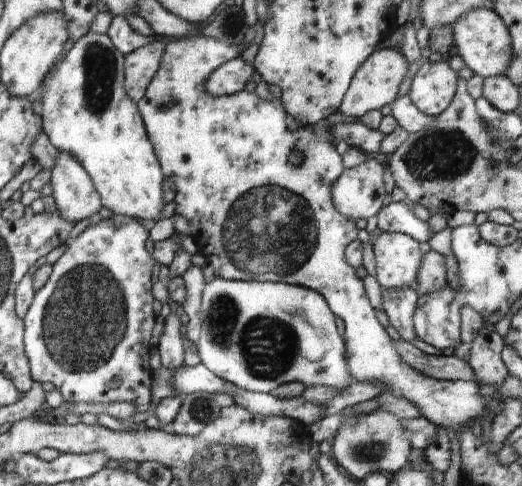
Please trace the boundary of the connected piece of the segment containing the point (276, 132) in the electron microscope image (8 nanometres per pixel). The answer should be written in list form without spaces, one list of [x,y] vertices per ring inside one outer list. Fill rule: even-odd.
[[[203,35],[168,40],[160,61],[159,69],[155,77],[151,80],[149,87],[146,89],[144,98],[137,102],[139,115],[143,118],[144,125],[147,126],[148,137],[151,138],[151,142],[153,146],[155,146],[156,156],[159,158],[164,176],[166,178],[172,178],[177,187],[177,194],[173,200],[177,203],[175,214],[181,215],[187,220],[189,220],[189,218],[199,218],[199,222],[195,222],[195,224],[197,224],[195,230],[199,228],[199,234],[197,234],[195,238],[197,238],[196,244],[203,244],[201,254],[206,259],[206,265],[212,264],[215,269],[215,276],[227,281],[270,281],[271,283],[286,283],[287,285],[306,287],[320,293],[321,296],[325,298],[325,301],[328,302],[328,306],[335,316],[345,321],[345,345],[348,349],[349,371],[351,372],[353,380],[359,383],[378,383],[379,385],[384,385],[387,389],[391,389],[391,392],[394,390],[399,391],[401,397],[411,402],[411,405],[414,405],[420,411],[420,414],[433,425],[459,431],[463,426],[471,426],[475,418],[479,417],[483,419],[488,416],[489,413],[493,412],[495,407],[498,406],[499,401],[492,400],[491,396],[481,396],[479,394],[478,383],[475,381],[445,381],[442,379],[433,379],[421,373],[420,370],[413,369],[401,359],[396,346],[393,346],[393,342],[389,340],[389,334],[385,332],[385,328],[383,328],[381,322],[377,320],[375,310],[371,308],[369,298],[367,298],[367,294],[365,294],[363,282],[357,278],[355,270],[348,264],[347,256],[345,256],[349,244],[352,244],[358,238],[359,230],[356,228],[356,221],[353,218],[345,217],[344,214],[335,209],[333,205],[332,187],[337,181],[337,178],[343,174],[345,168],[344,164],[341,164],[341,156],[337,154],[337,150],[335,150],[335,146],[333,146],[332,134],[329,134],[329,140],[331,140],[331,144],[329,144],[329,142],[327,142],[327,130],[325,130],[325,128],[321,130],[321,123],[313,126],[303,126],[295,132],[289,132],[289,130],[287,130],[287,112],[282,106],[281,100],[277,100],[276,98],[273,100],[262,100],[257,96],[257,92],[249,92],[249,90],[223,97],[213,97],[207,92],[205,84],[207,84],[208,77],[225,62],[240,57],[248,46],[249,44],[247,46],[241,44],[229,46],[229,44],[225,44],[225,42],[213,39],[212,37],[204,37]],[[165,98],[171,100],[171,108],[162,108]],[[293,151],[299,151],[303,154],[304,160],[299,166],[293,166],[289,162],[289,155]]]

